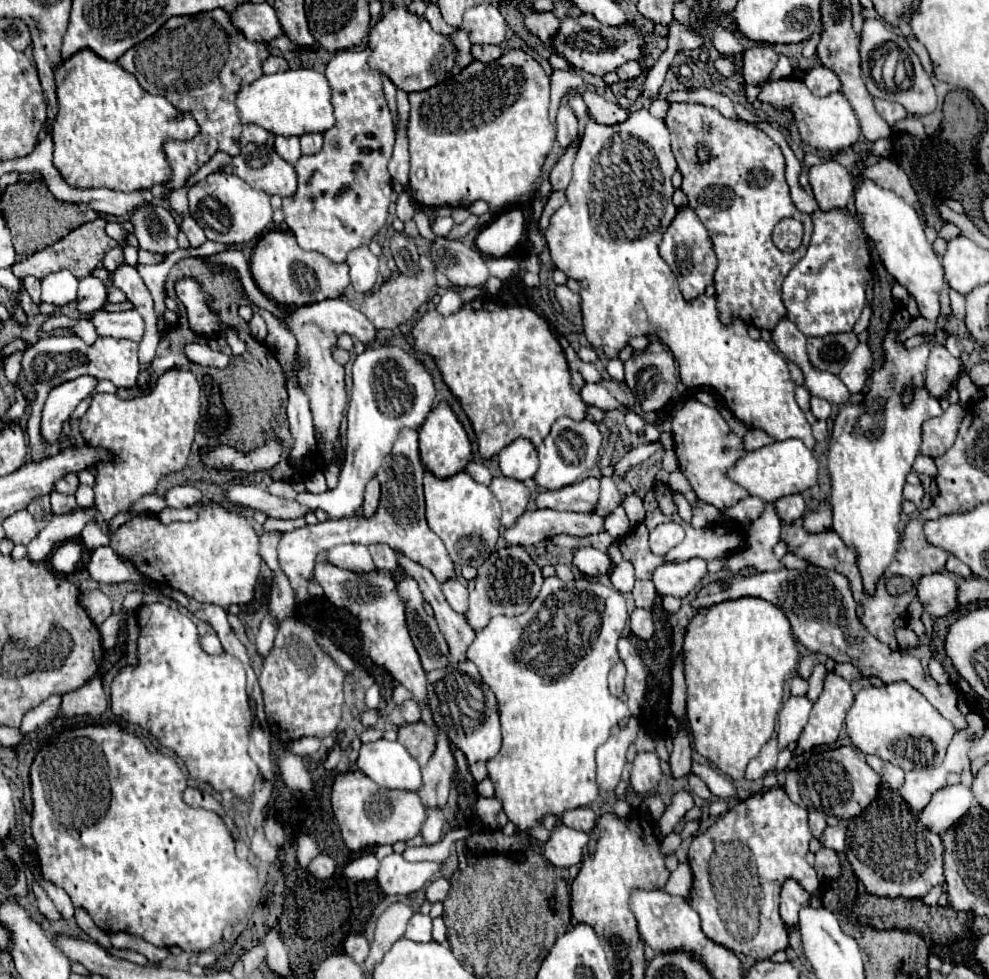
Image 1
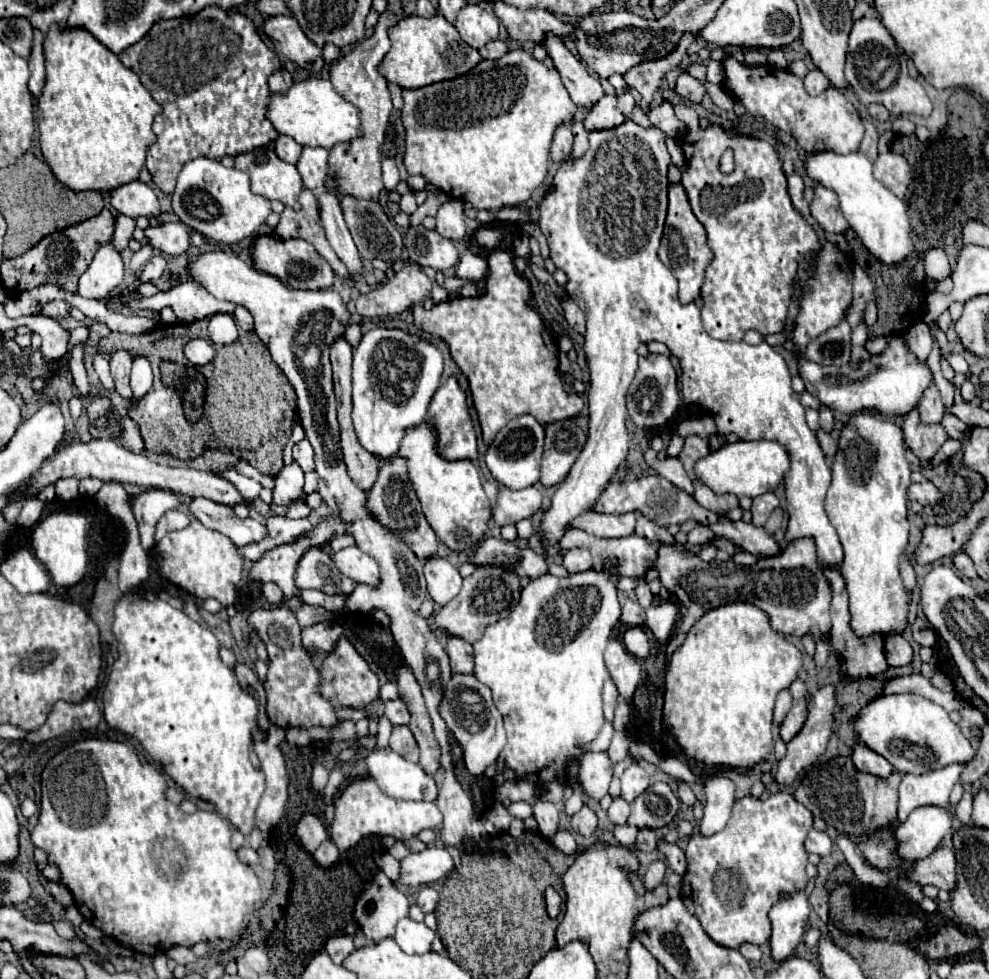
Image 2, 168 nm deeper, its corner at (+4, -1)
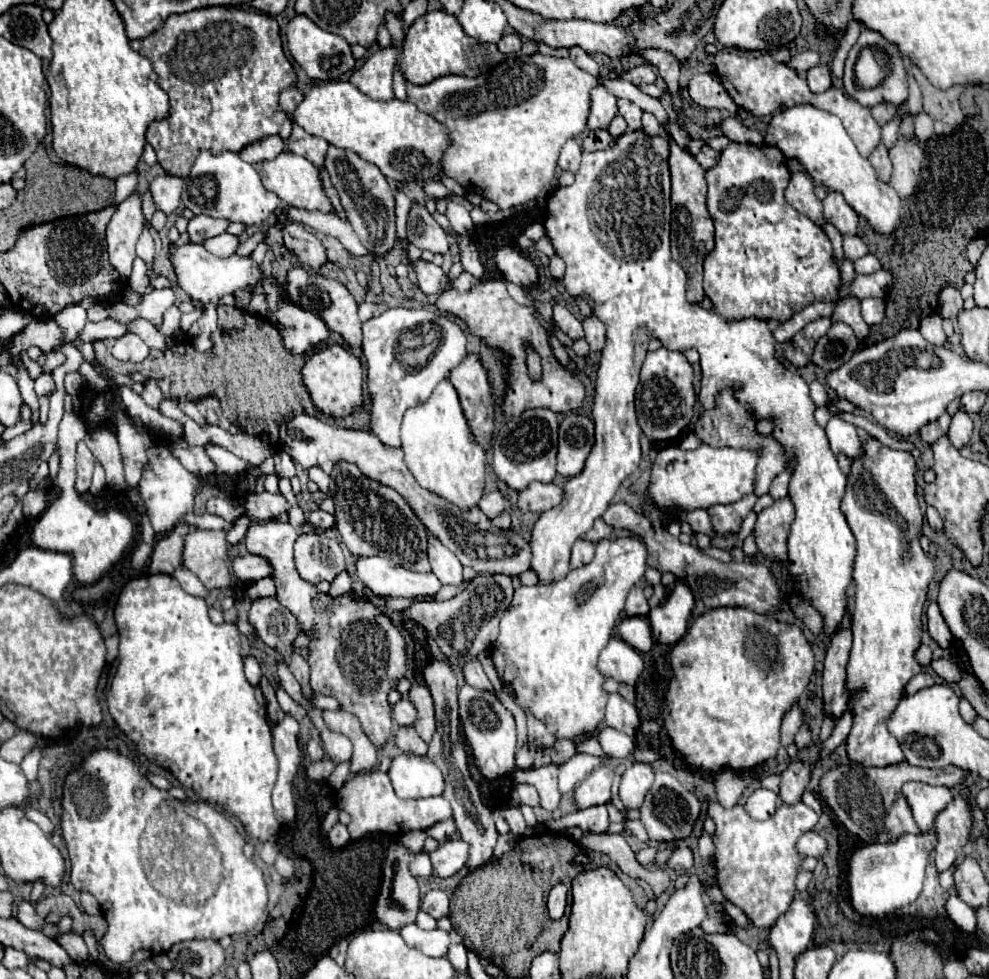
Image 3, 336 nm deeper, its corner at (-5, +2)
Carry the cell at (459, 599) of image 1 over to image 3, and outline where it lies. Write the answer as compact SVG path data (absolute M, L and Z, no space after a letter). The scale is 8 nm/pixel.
M434 535L428 537L428 559L430 559L430 565L432 565L432 573L444 585L462 583L462 563Z

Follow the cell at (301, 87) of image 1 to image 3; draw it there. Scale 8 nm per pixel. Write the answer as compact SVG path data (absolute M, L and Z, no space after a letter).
M336 81L336 83L320 83L312 87L312 91L304 97L304 101L298 105L298 111L294 113L294 121L310 131L310 135L318 135L326 139L328 143L350 149L358 153L362 159L374 163L380 167L380 171L398 183L408 181L408 183L426 183L432 179L442 177L442 155L446 147L450 145L450 133L448 129L436 121L432 115L420 111L414 103L410 101L400 101L400 99L390 99L390 101L374 101L366 95L362 95L352 83L348 81Z

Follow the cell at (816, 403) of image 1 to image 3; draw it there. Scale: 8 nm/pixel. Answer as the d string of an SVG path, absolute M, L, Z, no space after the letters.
M830 417L828 425L824 427L830 451L834 455L846 455L850 461L864 459L864 443L856 433L856 427L840 417Z

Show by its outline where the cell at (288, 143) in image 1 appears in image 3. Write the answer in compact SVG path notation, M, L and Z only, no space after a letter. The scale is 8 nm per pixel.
M294 123L292 135L290 135L290 139L286 141L286 145L288 145L288 149L290 149L294 155L306 157L306 159L308 159L310 163L314 163L316 167L322 167L322 165L324 165L324 155L326 155L328 143L326 143L322 137L316 137L316 135L306 133L300 125Z

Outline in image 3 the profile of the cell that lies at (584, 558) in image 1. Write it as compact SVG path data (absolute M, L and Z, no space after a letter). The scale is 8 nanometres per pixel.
M578 539L572 545L572 561L570 561L570 565L572 567L586 565L586 563L590 563L592 557L594 557L594 543L590 543L586 539Z

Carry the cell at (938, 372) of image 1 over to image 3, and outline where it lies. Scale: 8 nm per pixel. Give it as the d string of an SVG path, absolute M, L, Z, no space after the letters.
M944 413L944 415L942 415L938 421L924 425L924 427L920 429L920 439L922 439L924 443L928 443L928 445L936 443L940 437L944 437L944 435L948 433L950 419L952 419L952 417L950 417L948 413Z

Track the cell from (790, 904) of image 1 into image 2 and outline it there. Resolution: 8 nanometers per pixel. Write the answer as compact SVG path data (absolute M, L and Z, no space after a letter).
M803 890L785 894L771 910L769 910L769 920L771 920L771 954L777 962L789 958L795 950L795 946L801 942L805 928L807 928L807 918L809 918L811 906L807 902L807 894Z

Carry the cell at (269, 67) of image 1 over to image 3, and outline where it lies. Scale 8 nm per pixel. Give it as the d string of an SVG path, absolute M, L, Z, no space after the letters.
M290 87L290 89L282 91L282 95L280 95L280 109L282 109L290 119L292 119L294 109L302 103L302 99L304 99L302 91L296 89L296 87Z

